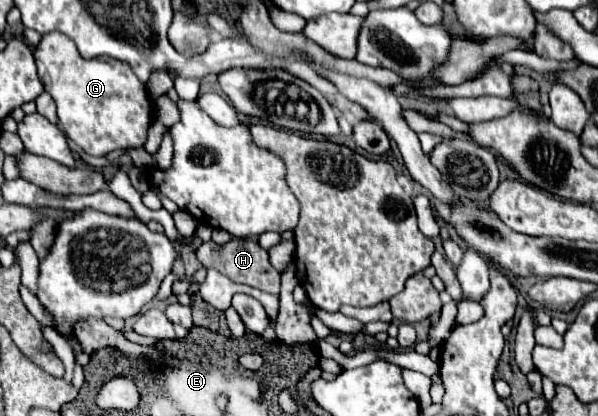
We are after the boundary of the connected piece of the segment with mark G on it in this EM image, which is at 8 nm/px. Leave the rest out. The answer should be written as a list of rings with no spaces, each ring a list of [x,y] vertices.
[[[56,31],[42,37],[34,49],[34,59],[44,89],[56,101],[62,127],[86,155],[104,157],[116,149],[144,147],[156,107],[128,63],[110,57],[82,59],[74,41]]]

